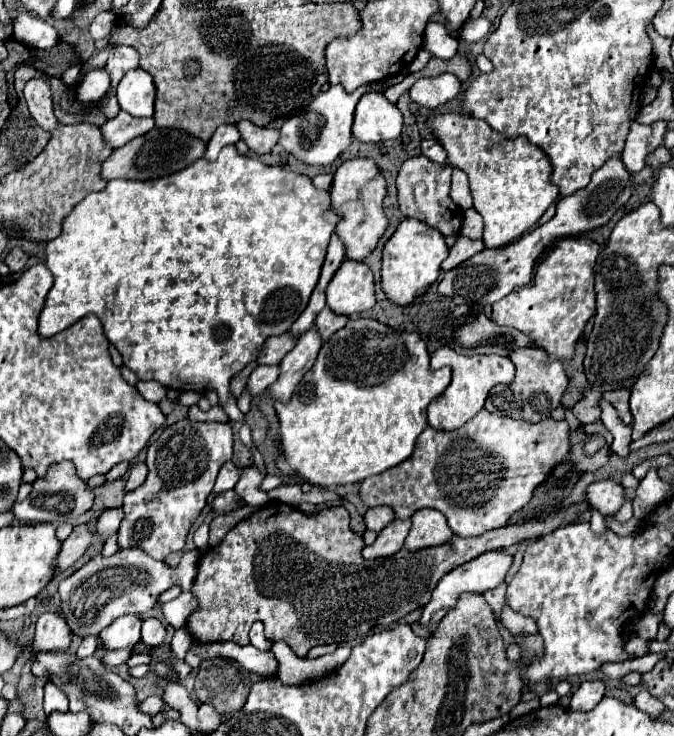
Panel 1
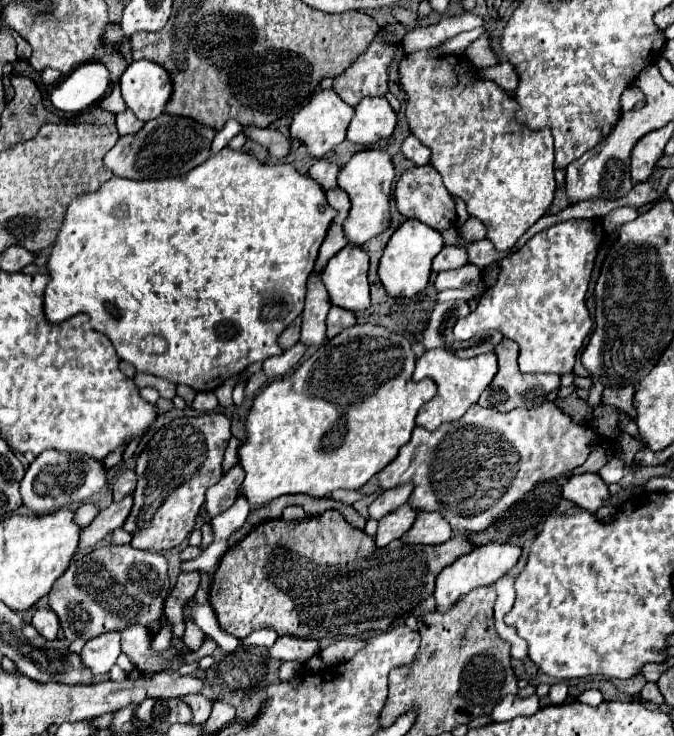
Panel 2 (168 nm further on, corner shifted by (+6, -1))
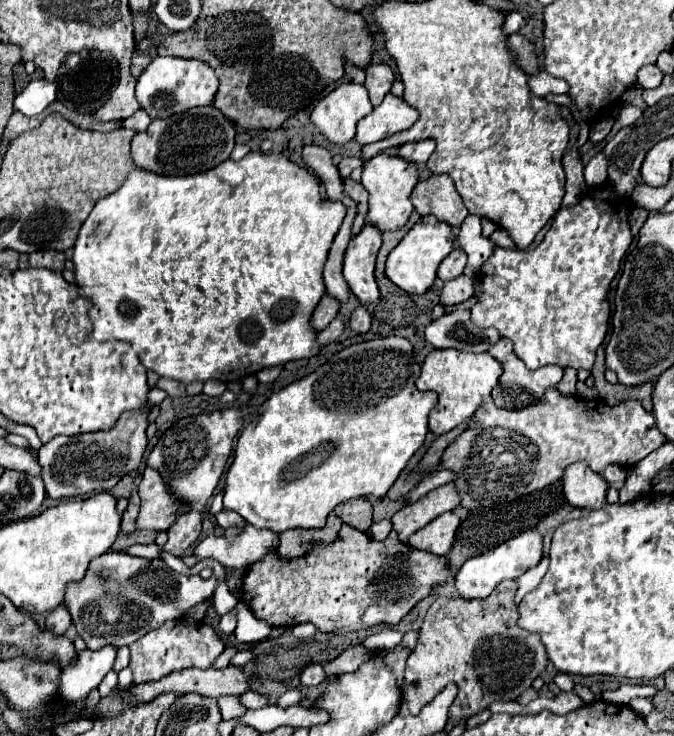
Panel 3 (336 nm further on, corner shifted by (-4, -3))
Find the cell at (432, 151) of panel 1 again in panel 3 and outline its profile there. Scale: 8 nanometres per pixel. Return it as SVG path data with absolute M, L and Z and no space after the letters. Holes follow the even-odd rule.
M421 140L421 142L407 142L399 148L399 156L413 162L413 164L425 164L429 156L435 150L435 140Z

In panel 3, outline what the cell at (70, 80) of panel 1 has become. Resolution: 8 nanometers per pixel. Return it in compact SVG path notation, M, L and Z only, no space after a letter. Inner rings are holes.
M33 80L17 98L15 108L25 116L41 114L55 100L57 84L49 80Z

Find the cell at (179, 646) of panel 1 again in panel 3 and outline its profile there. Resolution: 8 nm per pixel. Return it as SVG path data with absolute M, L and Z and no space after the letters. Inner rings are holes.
M221 696L221 698L217 698L217 702L219 702L219 710L221 710L223 720L237 718L245 712L245 708L239 704L237 696Z

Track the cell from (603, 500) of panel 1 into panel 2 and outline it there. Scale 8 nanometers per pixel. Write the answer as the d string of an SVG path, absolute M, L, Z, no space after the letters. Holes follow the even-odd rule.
M579 474L569 476L567 484L563 486L563 496L575 502L579 508L595 514L611 494L599 474Z

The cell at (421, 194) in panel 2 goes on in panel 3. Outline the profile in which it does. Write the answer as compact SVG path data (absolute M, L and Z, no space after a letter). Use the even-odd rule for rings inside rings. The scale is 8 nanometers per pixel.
M447 174L421 180L411 192L411 204L421 216L435 216L449 226L461 226L467 218L467 208Z

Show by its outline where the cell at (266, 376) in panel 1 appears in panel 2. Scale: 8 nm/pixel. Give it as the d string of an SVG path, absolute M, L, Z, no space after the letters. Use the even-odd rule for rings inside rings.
M297 342L293 348L285 350L285 354L273 356L273 358L265 360L263 372L267 374L269 380L273 380L277 376L283 376L283 374L287 374L289 370L293 370L301 362L301 358L305 356L305 352L307 352L307 346L301 344L301 342Z

